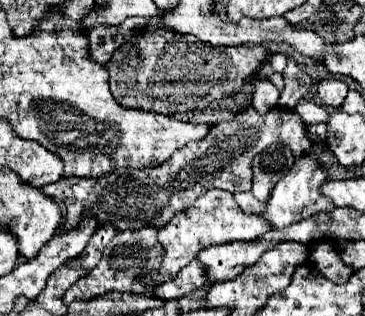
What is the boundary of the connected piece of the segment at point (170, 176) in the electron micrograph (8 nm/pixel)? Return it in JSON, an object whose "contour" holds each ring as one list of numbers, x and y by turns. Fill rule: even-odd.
{"contour":[[247,107,247,111,239,113,233,121,223,121,217,123,209,129,207,137,203,137,201,141,193,141,189,143,185,149,179,149,169,161,157,165,157,167,147,167,147,169,115,169,99,179,77,179,77,177,69,177,69,179,61,179,57,183,49,183,43,185,41,191,57,201,61,201,67,207,67,223,65,223,65,231,71,231,77,227,77,223,81,221,85,211,93,211,93,215,99,219,99,223,113,223,117,227,117,231,125,231,125,229,143,229,143,227,157,227,161,229,163,225,167,225,175,213,185,211,197,197,201,197,205,191,209,189,223,189,229,193,241,193,241,191,251,191,251,179,253,179,253,169,251,169,251,161,257,153,261,153,265,147,270,147,274,143,283,143,293,149,293,153,299,157,303,153,307,153,311,149,311,141,307,139,307,125,301,121,301,117,295,111,289,109,271,109,267,115,257,113,253,107],[233,121,255,121,253,127,245,127,241,123,233,123]]}

